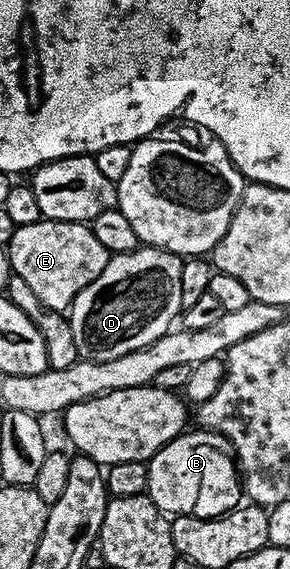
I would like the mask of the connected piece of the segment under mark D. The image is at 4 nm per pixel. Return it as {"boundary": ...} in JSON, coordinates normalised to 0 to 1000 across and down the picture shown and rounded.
{"boundary":[[[503,431],[379,450],[369,469],[272,511],[231,545],[269,629],[369,636],[514,608],[576,585],[628,545],[624,460],[628,453],[607,446]]]}

